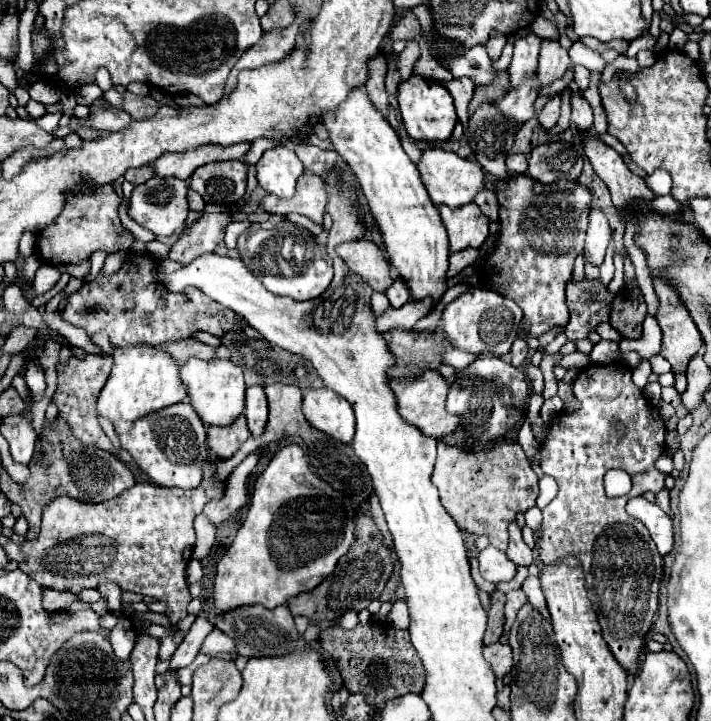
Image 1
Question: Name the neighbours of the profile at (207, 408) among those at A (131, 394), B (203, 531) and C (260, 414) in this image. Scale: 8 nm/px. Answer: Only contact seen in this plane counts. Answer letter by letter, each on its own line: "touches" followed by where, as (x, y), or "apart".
A: touches (183, 384)
B: apart
C: touches (245, 399)

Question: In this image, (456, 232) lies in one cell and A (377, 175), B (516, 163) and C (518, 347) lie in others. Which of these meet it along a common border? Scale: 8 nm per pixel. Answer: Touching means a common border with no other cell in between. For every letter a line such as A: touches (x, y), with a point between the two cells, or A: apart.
A: touches (444, 228)
B: apart
C: apart

